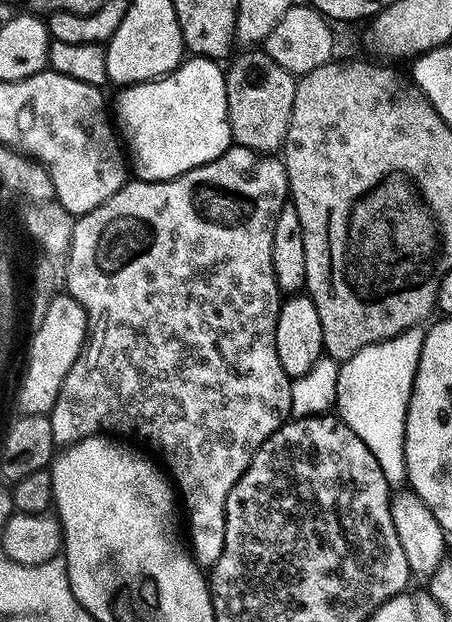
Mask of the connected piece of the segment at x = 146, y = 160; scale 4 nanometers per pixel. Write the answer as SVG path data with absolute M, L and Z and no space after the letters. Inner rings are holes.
M192 56L166 76L127 85L119 91L114 116L137 179L172 180L216 160L231 147L225 78L217 61Z

